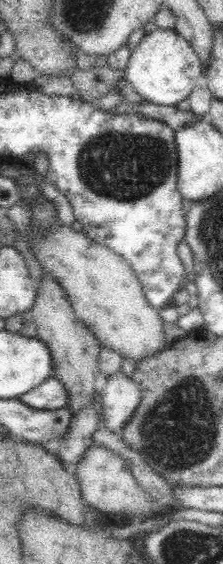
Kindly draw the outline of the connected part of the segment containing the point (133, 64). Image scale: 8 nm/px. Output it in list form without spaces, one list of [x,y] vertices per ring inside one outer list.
[[[156,28],[131,51],[124,78],[145,101],[161,106],[176,106],[201,84],[202,71],[200,58],[188,41],[175,29]]]

